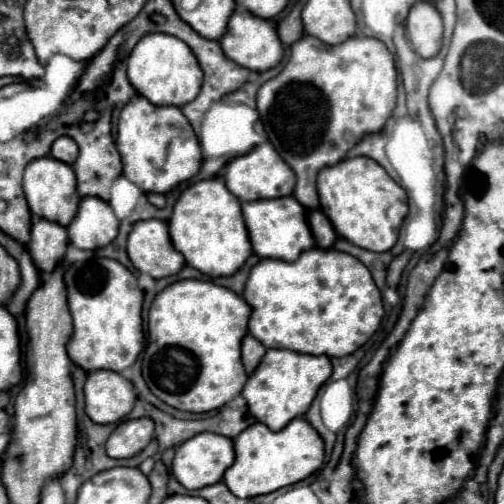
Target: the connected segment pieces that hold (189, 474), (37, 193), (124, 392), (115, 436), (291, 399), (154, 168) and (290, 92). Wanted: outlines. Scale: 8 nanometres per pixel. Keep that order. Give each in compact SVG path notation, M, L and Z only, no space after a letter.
M204 432L204 434L196 434L196 438L190 438L188 442L176 448L176 454L172 460L172 474L186 490L200 490L204 486L220 482L224 476L224 470L230 468L232 462L234 462L232 440L220 434Z
M44 156L38 160L32 160L24 170L24 194L28 200L28 206L32 214L46 218L50 222L56 222L60 226L68 226L72 218L76 216L80 198L76 198L76 176L74 170L64 164L56 162L52 156Z
M96 370L84 384L86 414L96 424L116 424L132 412L136 402L134 386L114 370Z
M150 418L120 422L106 442L106 454L110 458L132 458L142 452L154 434L154 422Z
M268 350L260 366L250 374L242 396L246 398L250 414L276 432L282 430L290 420L304 416L318 388L330 378L330 374L332 364L328 356L310 356L292 350Z
M142 96L136 102L124 106L118 120L116 148L124 166L122 174L144 192L164 194L176 184L192 178L202 164L198 138L180 108L158 108Z
M304 36L292 44L288 64L276 78L268 80L258 90L258 112L268 140L272 142L272 146L276 146L276 152L284 158L284 162L288 162L288 166L292 166L296 174L294 198L302 206L306 206L308 210L318 208L316 174L320 168L340 162L346 152L362 140L362 136L382 130L396 106L396 88L398 76L394 58L388 48L376 38L352 36L342 44L326 46L312 36Z

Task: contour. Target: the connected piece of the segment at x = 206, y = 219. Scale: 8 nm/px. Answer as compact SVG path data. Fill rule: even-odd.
M220 176L200 180L188 186L172 208L168 220L170 238L176 250L184 254L186 264L200 270L206 276L232 276L252 252L248 232L242 220L242 210L238 198L226 188Z

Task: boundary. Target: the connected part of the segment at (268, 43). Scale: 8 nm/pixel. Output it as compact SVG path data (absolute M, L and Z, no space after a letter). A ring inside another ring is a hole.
M236 10L230 20L228 20L228 30L226 34L220 38L220 46L224 50L224 56L232 62L236 62L238 66L244 66L252 72L266 72L270 68L274 68L280 60L282 60L282 46L276 34L276 28L270 20L262 20L256 18L252 14L248 14L246 10Z

